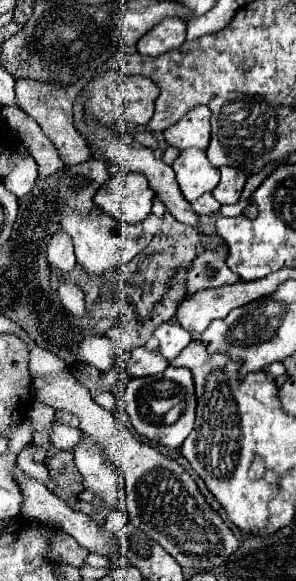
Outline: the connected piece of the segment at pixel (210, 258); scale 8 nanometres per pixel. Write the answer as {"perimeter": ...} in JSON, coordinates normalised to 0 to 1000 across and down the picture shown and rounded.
{"perimeter":[[[740,423],[733,430],[679,434],[639,461],[632,472],[632,506],[686,499],[686,496],[740,496],[747,489],[794,489],[807,475],[774,465],[760,454],[767,423]]]}

